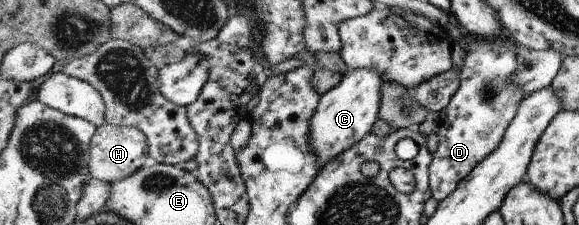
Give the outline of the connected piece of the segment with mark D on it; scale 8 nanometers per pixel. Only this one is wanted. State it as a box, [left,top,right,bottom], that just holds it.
[429,36,524,202]

